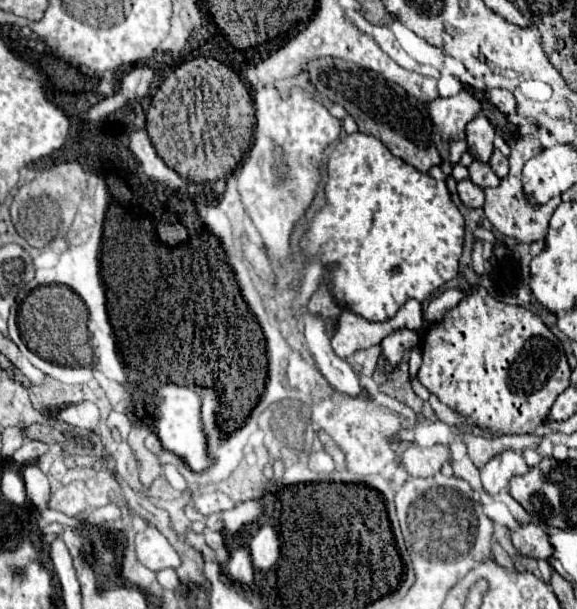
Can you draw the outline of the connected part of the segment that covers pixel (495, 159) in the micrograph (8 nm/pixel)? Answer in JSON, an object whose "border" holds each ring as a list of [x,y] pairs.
{"border":[[[495,149],[495,151],[493,151],[493,157],[491,157],[489,165],[491,165],[491,169],[495,171],[495,175],[497,175],[499,179],[503,179],[503,177],[507,175],[507,171],[509,171],[507,157],[505,157],[505,155],[503,155],[499,149]]]}

